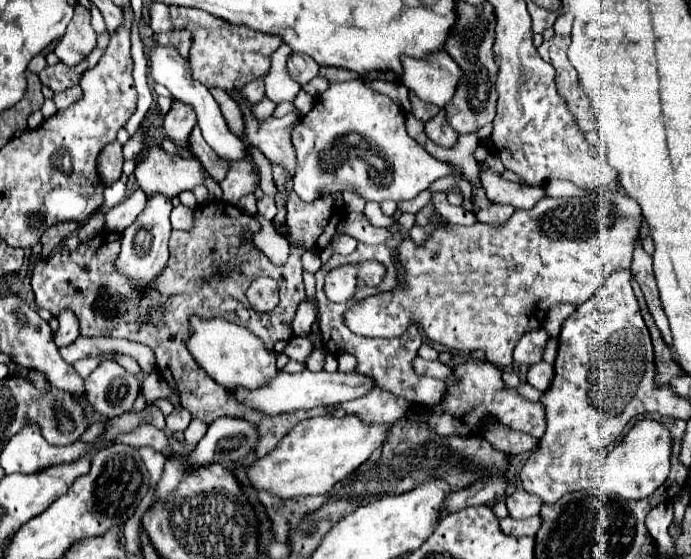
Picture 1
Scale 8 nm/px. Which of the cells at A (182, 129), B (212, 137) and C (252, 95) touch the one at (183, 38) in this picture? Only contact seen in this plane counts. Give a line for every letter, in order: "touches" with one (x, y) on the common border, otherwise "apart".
A: apart
B: touches (174, 49)
C: apart

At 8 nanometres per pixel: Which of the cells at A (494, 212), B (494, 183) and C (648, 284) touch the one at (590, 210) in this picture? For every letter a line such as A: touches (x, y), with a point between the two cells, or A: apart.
A: touches (497, 222)
B: touches (532, 207)
C: touches (632, 252)

